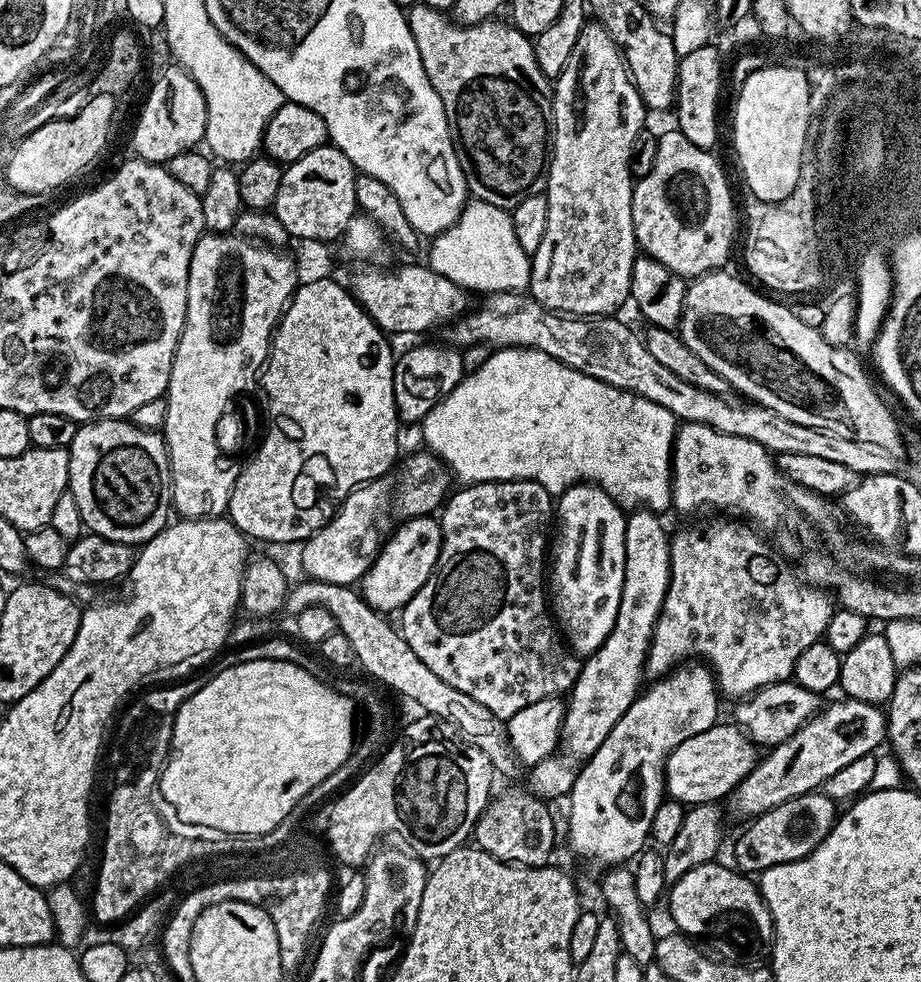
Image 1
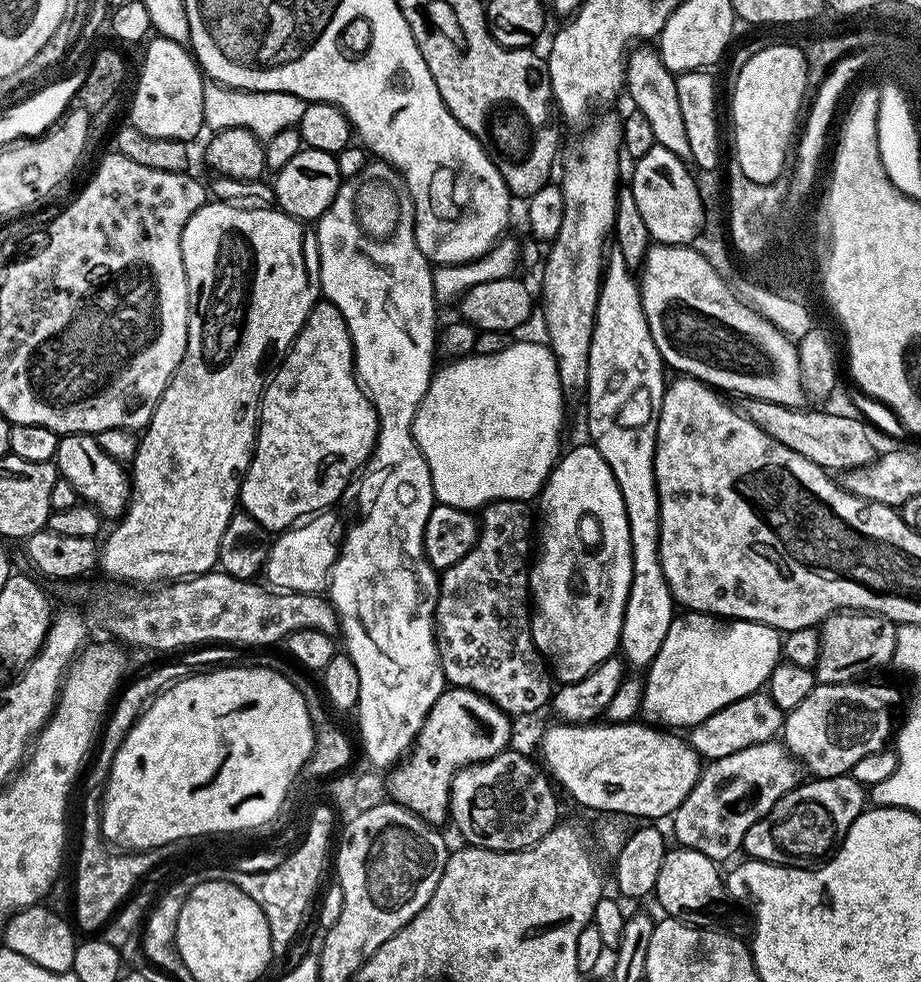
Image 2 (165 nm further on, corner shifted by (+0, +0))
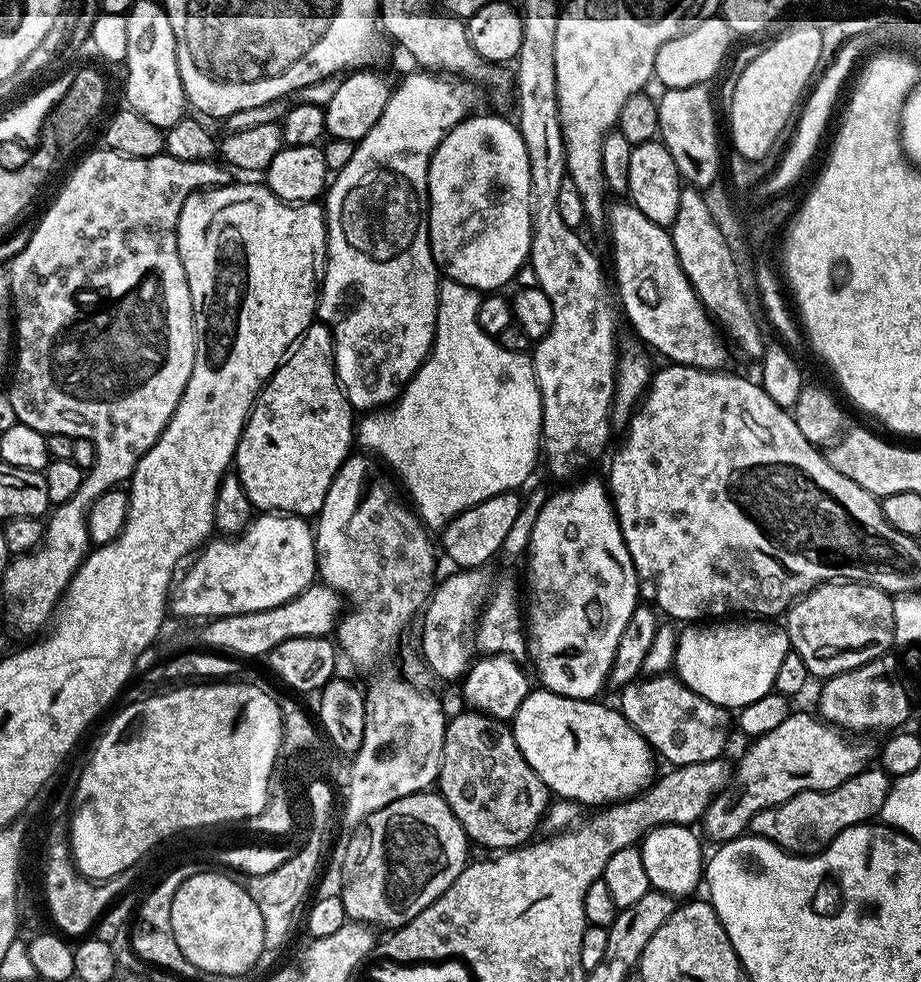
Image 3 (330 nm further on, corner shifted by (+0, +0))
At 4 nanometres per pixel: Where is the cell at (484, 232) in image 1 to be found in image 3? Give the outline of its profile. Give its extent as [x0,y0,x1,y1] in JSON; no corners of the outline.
[355,279,543,530]

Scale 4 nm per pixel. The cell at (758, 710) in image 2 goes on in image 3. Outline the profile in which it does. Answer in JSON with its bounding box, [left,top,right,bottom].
[618,674,734,765]

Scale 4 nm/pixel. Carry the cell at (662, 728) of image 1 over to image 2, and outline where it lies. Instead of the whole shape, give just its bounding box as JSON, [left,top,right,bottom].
[642,611,782,730]

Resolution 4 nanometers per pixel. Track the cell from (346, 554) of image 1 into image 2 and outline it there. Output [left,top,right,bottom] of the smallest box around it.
[262,510,338,594]

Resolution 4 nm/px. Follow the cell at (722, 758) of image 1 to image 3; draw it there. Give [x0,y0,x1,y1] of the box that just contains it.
[510,691,658,806]

